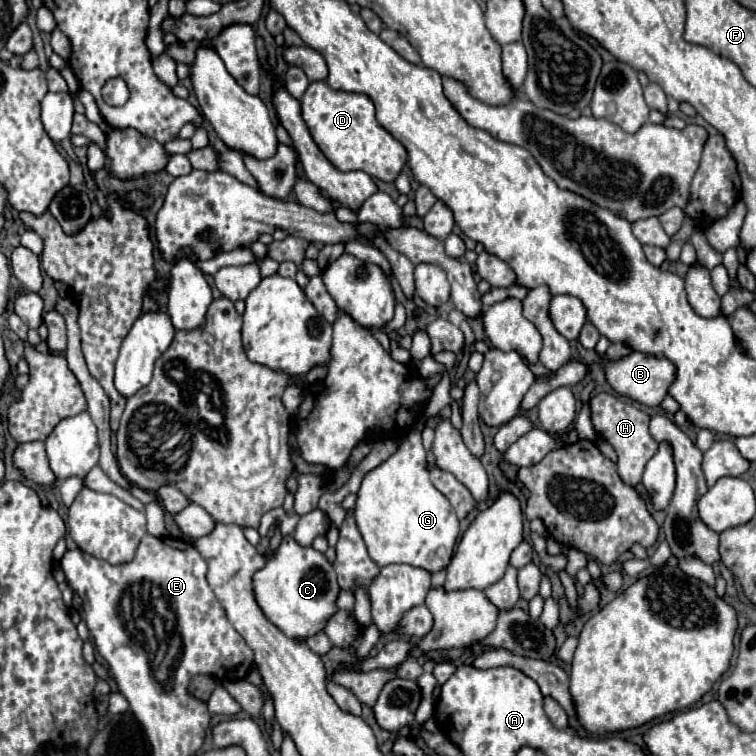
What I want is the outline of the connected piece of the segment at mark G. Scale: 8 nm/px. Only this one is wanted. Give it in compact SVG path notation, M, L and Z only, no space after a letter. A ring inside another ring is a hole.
M413 432L397 452L365 474L353 508L369 556L379 564L411 564L437 572L447 568L459 536L459 518L449 500L431 484L421 434Z

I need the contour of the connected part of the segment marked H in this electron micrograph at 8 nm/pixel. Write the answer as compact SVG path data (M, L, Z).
M607 392L595 394L589 400L589 406L591 406L591 420L593 420L593 426L595 426L595 432L599 436L603 436L617 452L617 472L619 472L621 480L625 484L631 484L631 486L639 484L647 460L657 450L657 442L649 434L649 426L647 426L649 424L649 414L641 412L633 404L627 404L627 402L619 400L613 394L607 394Z

